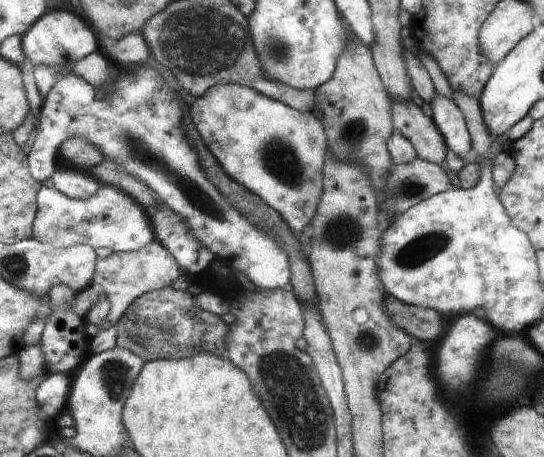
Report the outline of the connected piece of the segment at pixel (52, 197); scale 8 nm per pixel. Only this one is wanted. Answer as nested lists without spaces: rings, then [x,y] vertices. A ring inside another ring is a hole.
[[[106,184],[96,197],[85,201],[70,198],[56,187],[43,186],[33,231],[38,240],[57,247],[90,245],[96,249],[108,246],[124,252],[140,250],[157,239],[148,210],[122,189]]]

